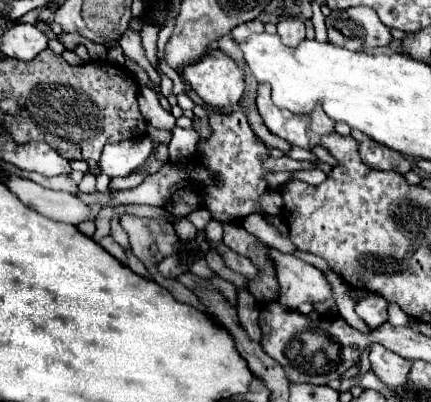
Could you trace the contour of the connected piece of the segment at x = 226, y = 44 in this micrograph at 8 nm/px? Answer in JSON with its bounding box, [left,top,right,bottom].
[217,35,246,70]

